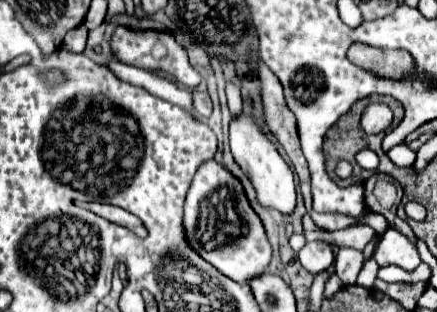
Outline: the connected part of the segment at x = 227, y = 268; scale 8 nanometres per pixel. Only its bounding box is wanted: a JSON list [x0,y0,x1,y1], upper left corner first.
[182,159,272,283]

